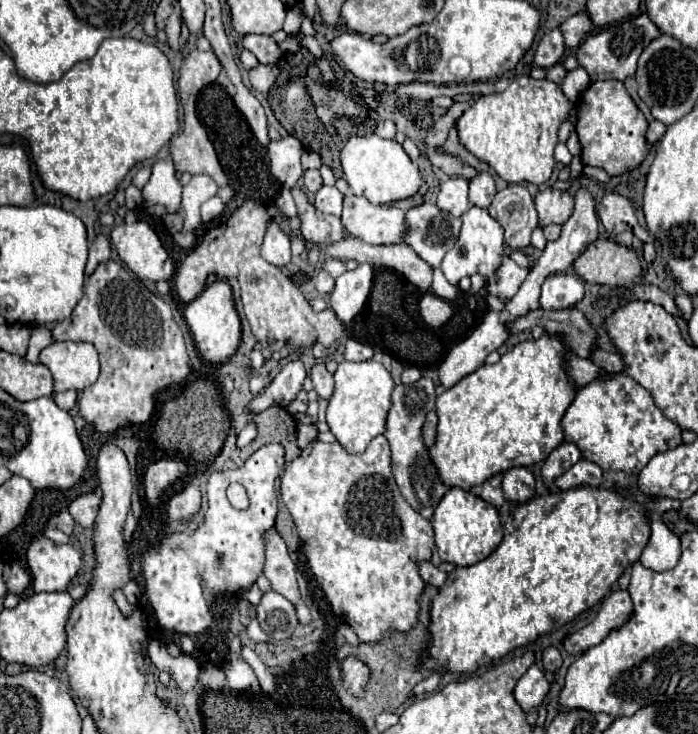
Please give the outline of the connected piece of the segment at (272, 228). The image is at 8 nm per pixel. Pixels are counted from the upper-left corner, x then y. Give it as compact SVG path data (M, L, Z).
M272 220L268 222L264 244L262 244L262 256L274 266L286 266L290 262L290 238L280 230L280 226Z

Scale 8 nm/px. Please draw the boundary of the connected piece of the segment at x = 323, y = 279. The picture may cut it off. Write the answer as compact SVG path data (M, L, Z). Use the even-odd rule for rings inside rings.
M320 270L316 274L316 290L320 294L330 294L334 290L334 278L326 270Z

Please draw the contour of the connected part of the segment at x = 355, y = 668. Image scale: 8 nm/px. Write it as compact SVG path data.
M346 658L344 660L344 686L354 696L362 696L366 682L368 682L368 668L356 658Z

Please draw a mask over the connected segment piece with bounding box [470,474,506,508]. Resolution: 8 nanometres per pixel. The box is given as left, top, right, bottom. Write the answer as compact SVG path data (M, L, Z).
M496 474L496 476L492 476L492 478L488 478L484 484L480 484L480 486L474 486L470 492L472 494L476 494L476 496L480 496L482 500L486 500L486 502L490 502L492 506L496 506L496 508L500 508L506 500L504 500L504 494L502 494L502 474Z

